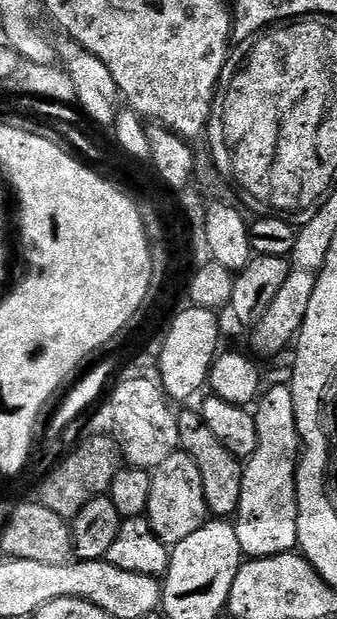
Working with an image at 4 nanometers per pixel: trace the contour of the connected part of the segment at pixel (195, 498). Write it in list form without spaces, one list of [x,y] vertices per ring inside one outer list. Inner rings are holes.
[[[185,452],[168,456],[164,464],[160,464],[152,472],[152,496],[148,498],[145,512],[152,528],[169,547],[180,544],[187,536],[192,536],[196,528],[200,528],[208,520],[206,501],[204,500],[204,484],[200,484],[200,468],[196,468],[196,460]]]

